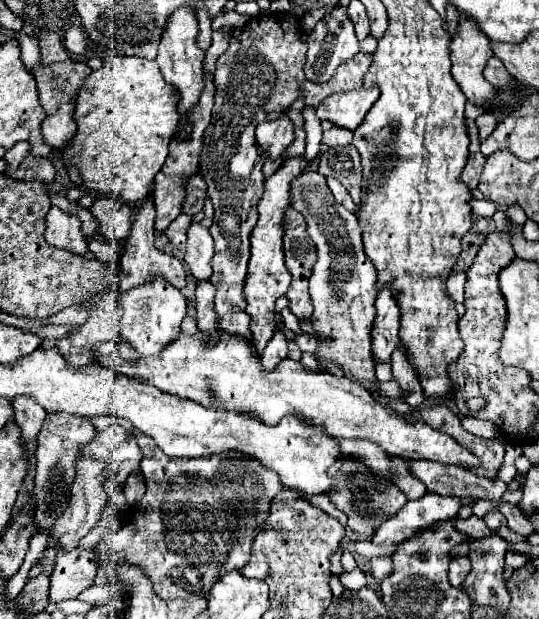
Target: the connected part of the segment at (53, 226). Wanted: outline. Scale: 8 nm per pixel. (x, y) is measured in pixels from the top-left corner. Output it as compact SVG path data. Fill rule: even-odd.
M50 208L46 214L46 242L50 242L52 246L60 246L68 252L74 254L86 254L88 246L86 246L86 238L80 232L80 222L78 216L70 216L66 212L62 212L60 208Z

